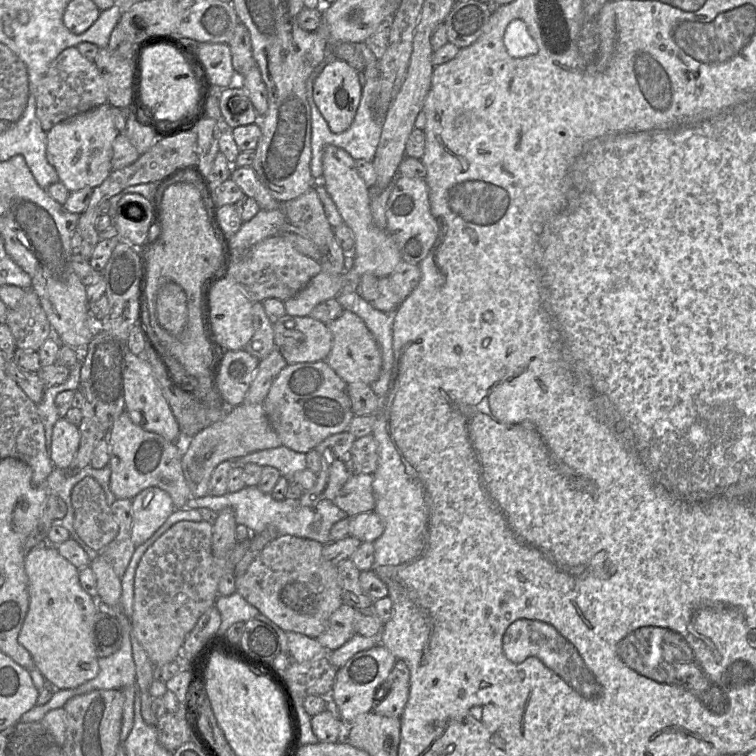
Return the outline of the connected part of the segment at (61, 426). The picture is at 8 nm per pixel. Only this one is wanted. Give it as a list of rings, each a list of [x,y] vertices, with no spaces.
[[[60,417],[52,432],[50,459],[55,468],[65,470],[72,463],[80,444],[78,426]]]

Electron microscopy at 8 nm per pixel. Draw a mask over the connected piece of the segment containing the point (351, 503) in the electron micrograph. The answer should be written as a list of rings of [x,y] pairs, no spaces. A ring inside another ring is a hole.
[[[354,473],[332,502],[349,517],[374,511],[375,498],[372,484],[372,474]]]

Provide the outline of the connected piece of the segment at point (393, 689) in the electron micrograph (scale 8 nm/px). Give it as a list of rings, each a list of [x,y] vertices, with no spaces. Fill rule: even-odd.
[[[396,660],[381,690],[386,690],[386,695],[375,704],[373,711],[382,716],[400,718],[410,690],[410,670],[406,662]]]

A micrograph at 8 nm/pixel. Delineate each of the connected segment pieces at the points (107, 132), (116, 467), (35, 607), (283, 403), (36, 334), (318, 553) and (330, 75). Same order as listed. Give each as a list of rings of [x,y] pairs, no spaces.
[[[108,103],[67,118],[46,132],[47,161],[55,168],[59,181],[69,192],[94,189],[108,177],[112,171],[113,141],[118,133]]]
[[[126,411],[114,421],[103,439],[106,439],[109,445],[110,489],[116,499],[132,499],[145,488],[158,487],[170,495],[175,509],[186,506],[191,496],[182,471],[182,444],[169,442],[161,435],[143,429],[130,419]]]
[[[52,544],[36,545],[32,550],[25,555],[25,572],[28,578],[28,593],[29,593],[29,607],[25,616],[24,622],[18,634],[18,642],[22,645],[32,656],[35,668],[37,668],[43,677],[51,682],[54,686],[61,689],[73,689],[85,682],[95,678],[99,673],[98,656],[95,651],[95,646],[92,640],[92,628],[94,616],[97,612],[97,603],[102,602],[98,597],[92,597],[87,594],[79,583],[79,569],[66,560],[57,550],[56,546]]]
[[[326,361],[287,364],[262,406],[282,445],[301,453],[309,452],[331,435],[347,431],[354,416],[347,384]]]
[[[32,288],[25,289],[25,295],[13,309],[7,309],[5,323],[11,330],[16,347],[38,351],[53,329]]]
[[[281,535],[276,539],[272,540],[268,545],[264,547],[264,549],[251,562],[246,572],[242,576],[236,577],[236,591],[248,603],[257,608],[261,614],[268,617],[285,632],[293,631],[317,639],[317,637],[321,635],[327,628],[330,616],[343,604],[341,589],[339,586],[337,565],[334,565],[323,558],[322,548],[323,545],[315,540],[300,538],[291,535]]]
[[[332,58],[313,83],[313,99],[333,133],[342,133],[352,124],[362,94],[362,74],[348,63]]]

